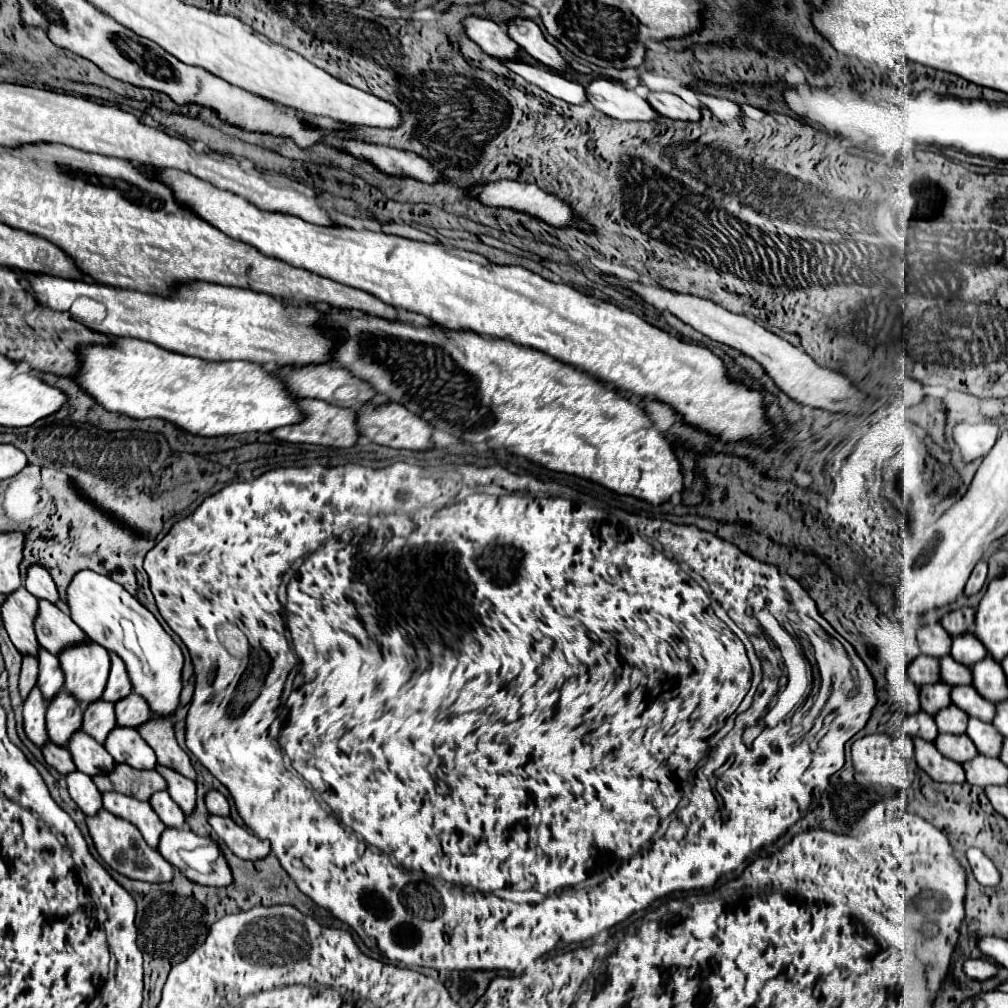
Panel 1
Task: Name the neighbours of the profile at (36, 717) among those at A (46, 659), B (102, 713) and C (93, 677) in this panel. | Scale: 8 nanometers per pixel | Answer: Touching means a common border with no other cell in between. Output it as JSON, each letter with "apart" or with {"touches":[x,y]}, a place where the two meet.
{"A":{"touches":[41,692]},"B":"apart","C":"apart"}

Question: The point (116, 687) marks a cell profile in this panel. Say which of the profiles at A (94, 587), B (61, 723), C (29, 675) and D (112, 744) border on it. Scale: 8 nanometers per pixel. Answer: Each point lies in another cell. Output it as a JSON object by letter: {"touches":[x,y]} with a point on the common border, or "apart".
{"A":{"touches":[125,667]},"B":"apart","C":"apart","D":"apart"}

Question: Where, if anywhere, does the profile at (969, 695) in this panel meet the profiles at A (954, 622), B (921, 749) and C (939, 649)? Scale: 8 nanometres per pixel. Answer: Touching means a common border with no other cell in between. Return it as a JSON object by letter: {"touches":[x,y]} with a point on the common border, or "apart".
{"A":"apart","B":"apart","C":"apart"}

